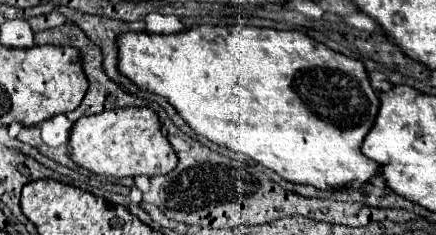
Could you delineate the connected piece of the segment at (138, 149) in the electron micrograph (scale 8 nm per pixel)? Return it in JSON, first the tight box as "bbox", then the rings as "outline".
{"bbox":[70,106,178,178],"outline":[[[128,106],[116,110],[104,110],[94,116],[80,118],[70,132],[70,154],[76,164],[96,174],[124,178],[124,176],[160,176],[176,168],[178,158],[160,132],[160,118],[152,108]]]}

